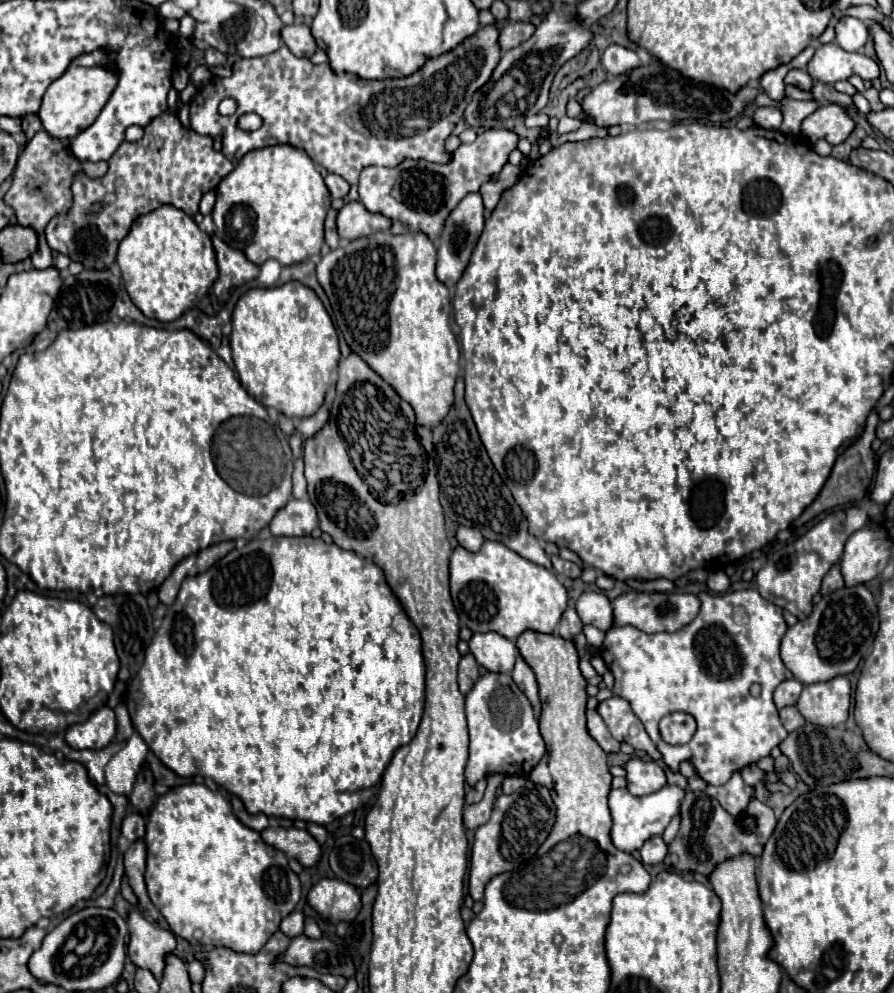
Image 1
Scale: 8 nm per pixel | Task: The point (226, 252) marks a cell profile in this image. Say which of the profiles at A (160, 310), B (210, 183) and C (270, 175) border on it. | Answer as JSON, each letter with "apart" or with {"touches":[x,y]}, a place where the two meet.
{"A":{"touches":[215,261]},"B":"apart","C":{"touches":[236,249]}}

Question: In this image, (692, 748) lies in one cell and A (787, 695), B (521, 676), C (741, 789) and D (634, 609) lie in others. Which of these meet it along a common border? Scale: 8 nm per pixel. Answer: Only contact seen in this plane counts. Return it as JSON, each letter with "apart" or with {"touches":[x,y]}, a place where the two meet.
{"A":{"touches":[775,690]},"B":"apart","C":{"touches":[726,781]},"D":{"touches":[663,631]}}

